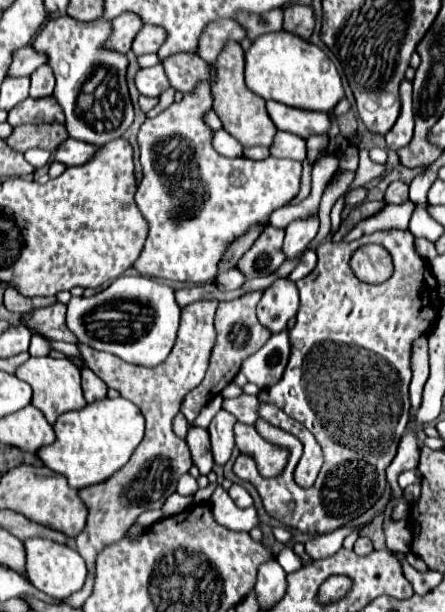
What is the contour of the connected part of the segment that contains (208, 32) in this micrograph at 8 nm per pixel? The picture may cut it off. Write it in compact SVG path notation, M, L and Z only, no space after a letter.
M215 20L215 22L211 22L211 24L203 30L203 34L201 34L201 38L199 38L197 54L199 54L203 60L213 62L213 60L217 58L217 54L221 52L221 48L225 46L227 40L239 42L239 40L243 40L243 38L247 38L247 36L245 36L245 30L243 30L239 24L235 24L233 20Z

